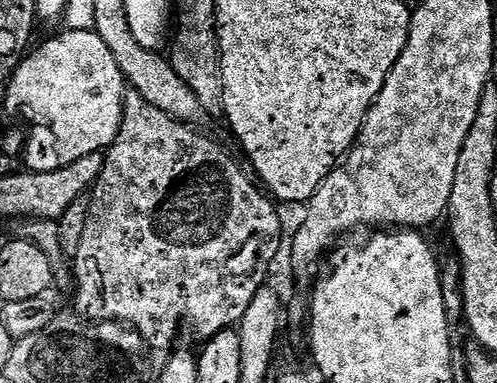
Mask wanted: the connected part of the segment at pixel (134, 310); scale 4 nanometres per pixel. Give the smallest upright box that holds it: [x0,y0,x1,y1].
[73,89,285,353]

